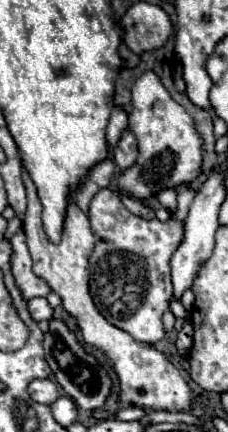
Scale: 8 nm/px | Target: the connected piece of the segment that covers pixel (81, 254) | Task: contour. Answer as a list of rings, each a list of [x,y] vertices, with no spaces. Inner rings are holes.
[[[23,171],[23,181],[27,189],[27,215],[23,221],[23,229],[27,235],[27,247],[33,259],[33,273],[41,277],[51,291],[55,291],[61,297],[61,307],[75,319],[77,329],[81,331],[83,343],[91,345],[99,351],[103,351],[105,359],[111,363],[117,379],[119,379],[119,401],[131,403],[141,409],[153,409],[153,411],[189,411],[193,407],[193,391],[181,377],[179,369],[153,345],[135,341],[129,333],[123,329],[111,325],[95,307],[91,295],[89,295],[89,255],[95,247],[93,233],[89,229],[89,219],[79,211],[73,197],[69,199],[67,219],[63,227],[63,237],[57,245],[47,241],[47,235],[41,225],[41,203],[37,199],[35,187],[31,179],[27,179],[27,173]]]

